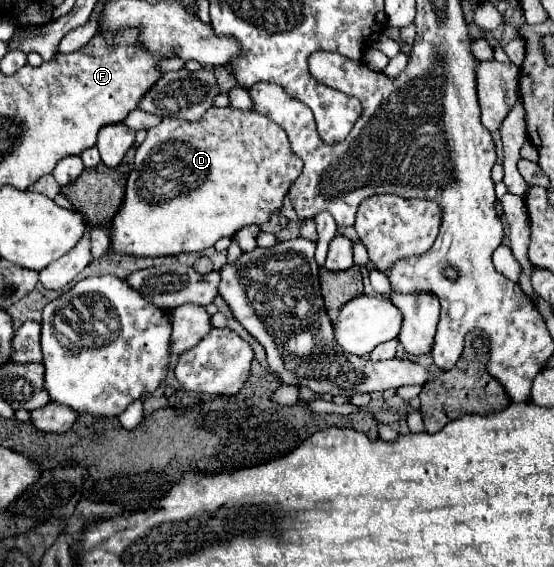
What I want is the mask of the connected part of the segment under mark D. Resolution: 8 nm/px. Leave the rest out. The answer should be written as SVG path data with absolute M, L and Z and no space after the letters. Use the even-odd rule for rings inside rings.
M210 108L200 120L196 122L186 122L186 120L178 120L178 118L162 118L162 122L154 128L148 130L146 140L138 146L136 150L136 160L134 160L134 168L126 180L126 194L122 200L122 206L118 208L118 212L112 218L110 224L110 252L118 252L120 256L138 256L138 258L154 258L154 256L178 256L182 252L202 252L210 246L214 246L220 238L224 236L232 236L234 232L238 232L240 228L248 226L248 224L264 224L268 222L270 214L274 210L280 210L284 194L288 192L292 180L298 178L298 174L302 172L302 160L298 160L298 156L294 156L290 152L290 142L286 140L286 134L282 132L282 128L278 128L278 124L274 124L272 120L266 120L266 116L258 116L256 112L250 110L234 110L234 108Z

